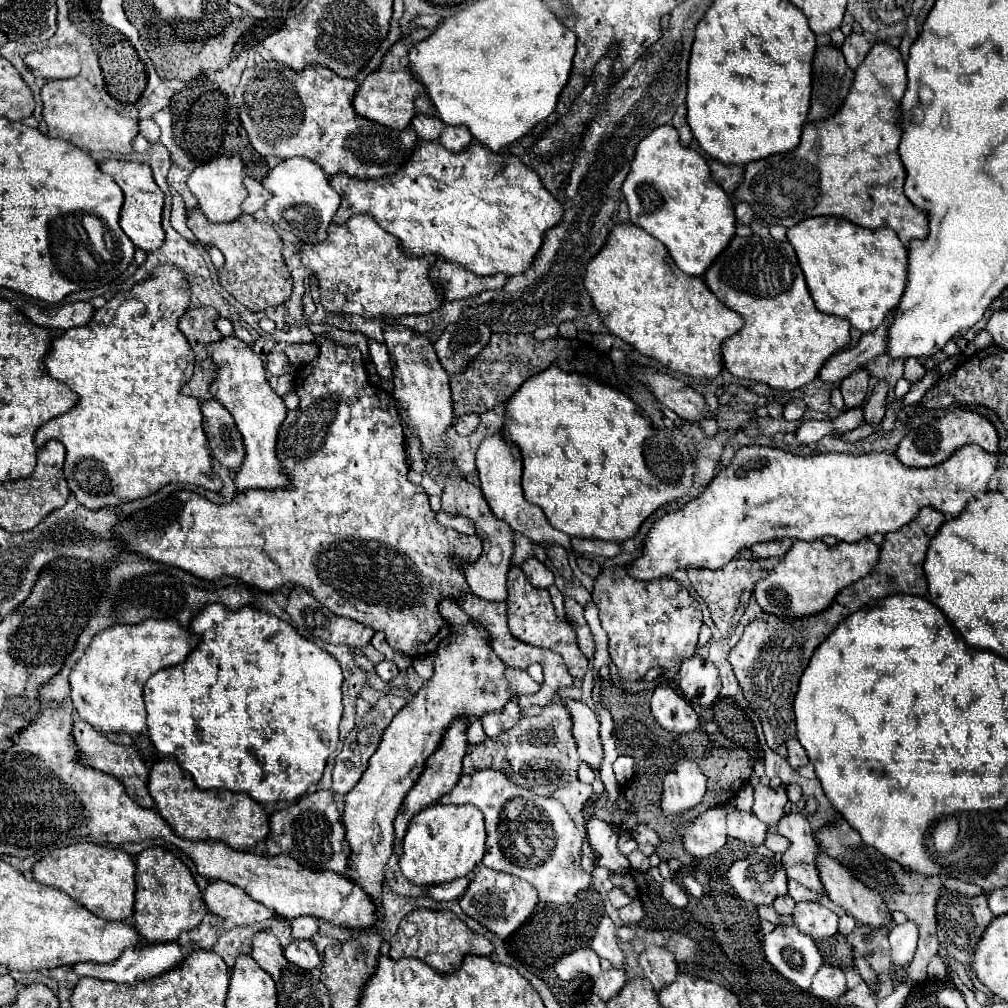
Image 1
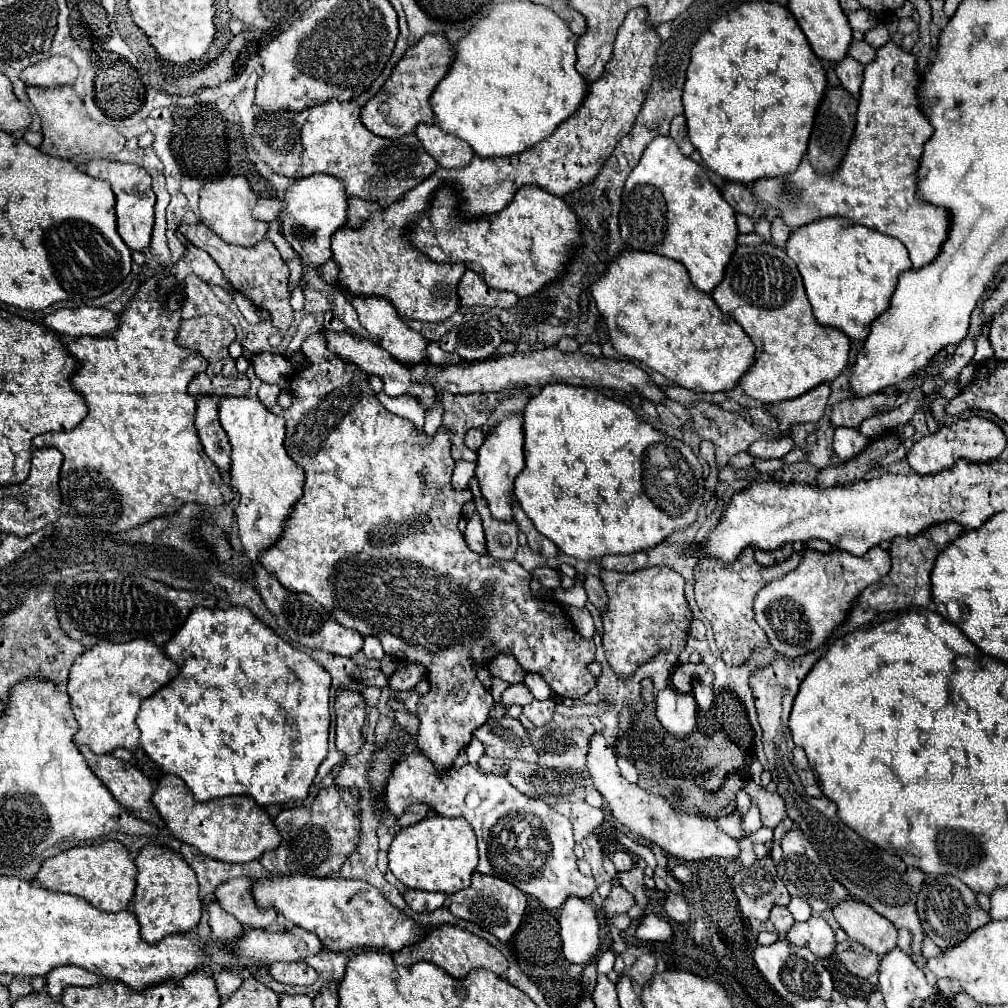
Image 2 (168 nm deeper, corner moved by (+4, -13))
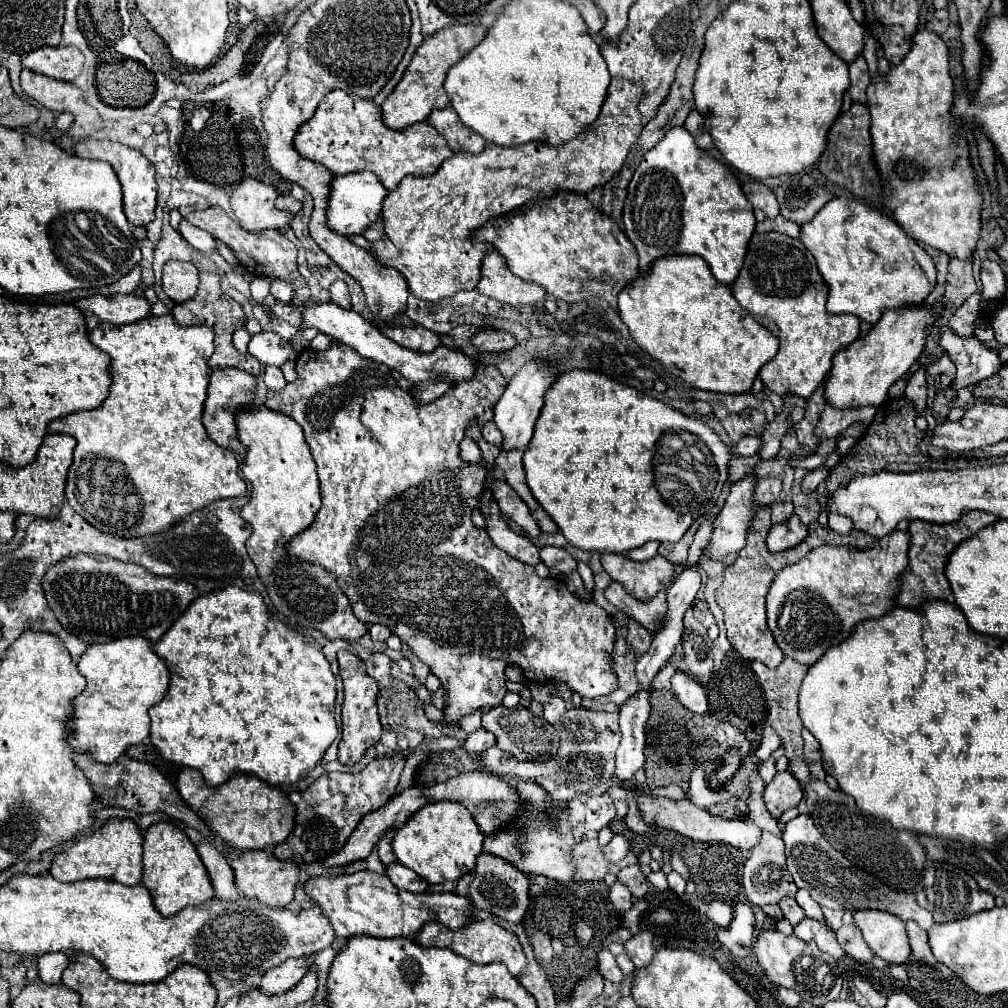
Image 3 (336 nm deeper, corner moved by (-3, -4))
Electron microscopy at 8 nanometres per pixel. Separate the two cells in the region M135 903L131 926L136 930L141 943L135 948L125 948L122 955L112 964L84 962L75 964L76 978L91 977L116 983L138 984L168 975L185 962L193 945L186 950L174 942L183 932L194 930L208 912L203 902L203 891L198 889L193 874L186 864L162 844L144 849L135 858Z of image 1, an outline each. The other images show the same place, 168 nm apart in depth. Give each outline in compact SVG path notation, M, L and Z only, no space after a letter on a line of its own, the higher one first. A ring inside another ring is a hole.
M162 844L153 848L144 849L135 858L135 903L131 926L136 930L141 943L150 945L174 942L183 932L194 930L208 912L203 902L203 891L198 889L193 874L186 864L172 852L165 849Z
M167 942L157 945L138 943L135 948L125 948L122 955L112 964L79 963L72 967L72 974L76 978L91 977L97 978L97 980L113 981L116 983L147 983L148 980L159 979L159 976L165 976L168 975L168 972L175 971L176 968L189 958L191 952L194 951L195 948L193 945L186 950L178 942Z

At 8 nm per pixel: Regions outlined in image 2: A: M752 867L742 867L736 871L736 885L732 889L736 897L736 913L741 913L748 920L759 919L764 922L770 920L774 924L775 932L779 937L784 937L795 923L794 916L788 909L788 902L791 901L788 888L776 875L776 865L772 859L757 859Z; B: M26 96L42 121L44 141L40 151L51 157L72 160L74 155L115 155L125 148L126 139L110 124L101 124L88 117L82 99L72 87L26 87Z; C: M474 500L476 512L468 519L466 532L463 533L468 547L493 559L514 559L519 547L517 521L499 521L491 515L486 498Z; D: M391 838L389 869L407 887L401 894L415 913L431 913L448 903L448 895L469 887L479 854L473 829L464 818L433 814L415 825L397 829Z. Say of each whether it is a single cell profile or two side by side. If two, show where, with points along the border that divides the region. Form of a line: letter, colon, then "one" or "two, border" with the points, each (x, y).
A: two, border (786, 906), (775, 905), (768, 913), (769, 919)
B: one
C: two, border (476, 512), (482, 521), (487, 553)
D: two, border (407, 889), (438, 891), (447, 895)

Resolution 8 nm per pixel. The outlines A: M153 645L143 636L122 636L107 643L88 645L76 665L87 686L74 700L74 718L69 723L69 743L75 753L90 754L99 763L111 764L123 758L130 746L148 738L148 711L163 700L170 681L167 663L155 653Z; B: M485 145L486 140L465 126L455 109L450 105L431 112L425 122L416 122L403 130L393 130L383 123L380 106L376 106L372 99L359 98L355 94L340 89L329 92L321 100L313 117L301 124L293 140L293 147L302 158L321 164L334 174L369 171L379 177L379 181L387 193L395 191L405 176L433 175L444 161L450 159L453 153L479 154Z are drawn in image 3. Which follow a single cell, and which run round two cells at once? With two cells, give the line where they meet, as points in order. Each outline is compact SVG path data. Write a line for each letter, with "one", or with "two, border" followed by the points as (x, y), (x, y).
A: one
B: two, border (425, 121), (438, 131), (453, 152)

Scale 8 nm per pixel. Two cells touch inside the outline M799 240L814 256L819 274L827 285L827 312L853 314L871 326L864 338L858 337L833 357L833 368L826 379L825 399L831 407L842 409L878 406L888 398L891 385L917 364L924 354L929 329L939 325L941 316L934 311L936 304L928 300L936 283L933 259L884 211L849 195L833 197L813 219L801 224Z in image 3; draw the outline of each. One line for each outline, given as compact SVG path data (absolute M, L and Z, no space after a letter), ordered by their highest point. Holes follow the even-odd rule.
M833 197L809 222L800 225L799 240L814 256L827 285L826 310L853 314L872 326L883 311L928 300L936 283L933 259L925 249L877 206L856 197Z
M926 300L923 303L907 305L901 309L883 311L880 320L870 327L870 331L864 338L858 337L853 344L849 344L844 350L839 350L833 357L833 368L826 379L825 399L827 399L828 405L845 409L882 404L888 398L888 390L891 385L905 376L909 372L909 368L913 364L917 364L919 358L924 354L929 329L933 326L938 327L941 317L934 311L935 306L935 302Z

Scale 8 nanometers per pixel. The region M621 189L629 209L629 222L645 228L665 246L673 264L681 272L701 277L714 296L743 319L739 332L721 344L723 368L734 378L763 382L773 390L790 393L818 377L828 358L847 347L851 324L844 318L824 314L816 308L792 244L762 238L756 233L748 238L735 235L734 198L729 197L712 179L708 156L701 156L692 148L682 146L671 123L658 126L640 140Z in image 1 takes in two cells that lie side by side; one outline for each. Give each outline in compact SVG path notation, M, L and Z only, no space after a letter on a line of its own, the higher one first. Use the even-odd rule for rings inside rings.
M671 123L658 126L640 140L621 189L629 209L629 222L645 228L659 240L684 274L702 277L735 236L734 198L712 179L708 156L682 146Z
M756 233L748 238L735 235L701 278L714 296L724 306L739 314L744 322L737 334L721 344L723 368L734 378L754 383L763 382L773 390L790 393L818 377L828 358L847 347L850 342L851 324L848 320L824 314L814 305L804 273L789 241L777 242L773 238L762 238Z

